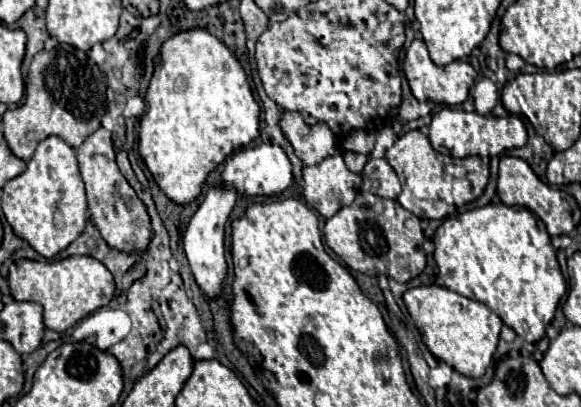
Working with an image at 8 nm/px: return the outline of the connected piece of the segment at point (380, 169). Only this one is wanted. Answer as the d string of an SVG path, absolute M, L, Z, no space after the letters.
M368 159L362 169L362 191L374 193L378 197L396 199L400 195L400 181L396 171L386 159Z

